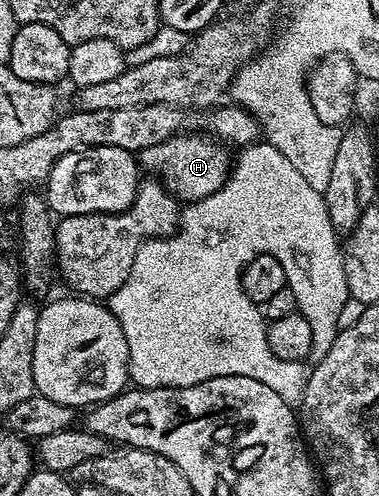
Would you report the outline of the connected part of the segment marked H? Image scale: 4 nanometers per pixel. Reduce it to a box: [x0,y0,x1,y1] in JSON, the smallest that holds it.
[138,133,230,201]

